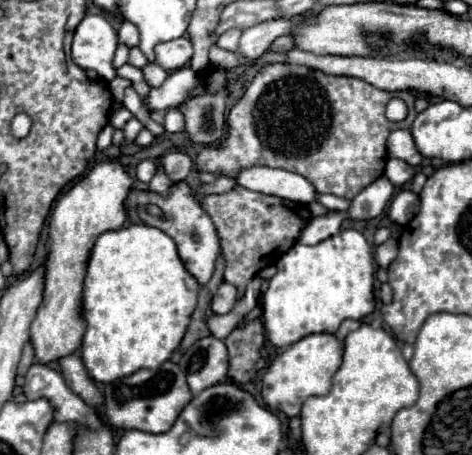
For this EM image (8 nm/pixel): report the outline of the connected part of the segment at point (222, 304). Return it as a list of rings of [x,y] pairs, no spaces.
[[[222,282],[218,292],[212,298],[212,304],[210,304],[214,314],[228,314],[234,308],[234,304],[236,304],[236,294],[238,294],[238,290],[236,290],[234,284]]]

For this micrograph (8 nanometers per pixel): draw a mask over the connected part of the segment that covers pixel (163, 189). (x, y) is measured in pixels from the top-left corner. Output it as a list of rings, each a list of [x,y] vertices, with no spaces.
[[[160,170],[152,180],[150,180],[150,192],[156,192],[156,194],[160,194],[160,196],[166,196],[168,194],[168,190],[170,190],[170,186],[172,186],[172,182],[168,180],[168,176]]]

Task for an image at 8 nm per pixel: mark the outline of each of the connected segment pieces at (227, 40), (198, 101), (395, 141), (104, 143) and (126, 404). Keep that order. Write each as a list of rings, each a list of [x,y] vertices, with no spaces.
[[[238,28],[224,32],[224,34],[220,36],[220,40],[218,40],[218,46],[224,48],[224,50],[236,50],[236,48],[238,48],[238,40],[240,40],[240,34],[242,34],[242,32],[240,32]]]
[[[224,86],[216,94],[198,94],[186,100],[180,110],[186,120],[186,134],[194,144],[218,146],[228,132],[230,88]]]
[[[394,130],[388,138],[388,156],[400,158],[410,166],[418,166],[422,162],[422,154],[418,152],[414,138],[408,130]]]
[[[106,124],[102,128],[102,132],[100,132],[100,136],[98,136],[98,144],[96,144],[98,150],[104,150],[104,148],[108,148],[112,144],[112,134],[114,134],[114,126]]]
[[[164,362],[156,370],[138,370],[132,376],[110,382],[102,388],[104,394],[104,416],[112,428],[122,430],[144,430],[152,434],[168,432],[178,418],[178,412],[190,402],[192,394],[186,384],[186,376],[174,362]]]

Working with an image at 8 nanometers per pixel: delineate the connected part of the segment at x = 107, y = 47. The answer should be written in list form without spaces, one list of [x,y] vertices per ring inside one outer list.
[[[87,14],[74,32],[72,46],[72,60],[82,70],[96,70],[98,76],[106,82],[112,82],[116,78],[112,60],[118,46],[118,36],[104,15]]]

